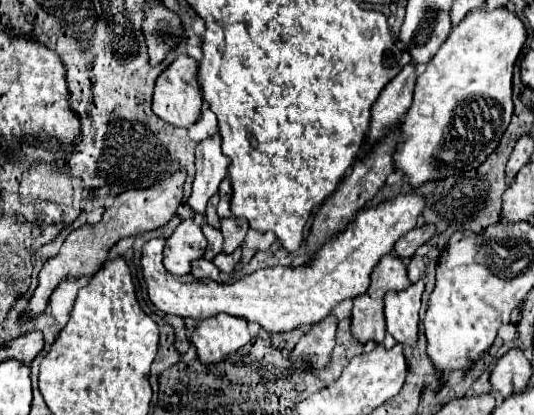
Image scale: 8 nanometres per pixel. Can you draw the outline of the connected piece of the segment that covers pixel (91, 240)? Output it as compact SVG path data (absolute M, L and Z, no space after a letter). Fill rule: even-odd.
M180 171L180 173L174 173L172 177L166 177L164 181L160 181L160 185L152 185L152 189L124 191L124 193L114 197L114 203L104 211L102 221L98 225L94 225L94 227L84 225L82 229L72 231L66 237L60 253L44 263L44 267L40 271L40 283L38 283L38 287L34 291L34 297L32 297L30 305L28 305L28 313L24 313L24 317L32 319L32 317L40 315L46 309L46 303L48 303L52 291L58 287L58 283L66 275L74 275L74 277L84 277L86 273L94 275L104 265L108 251L112 249L112 245L118 239L132 237L132 235L138 235L138 233L146 233L146 231L158 229L164 223L168 223L172 219L172 215L176 213L180 201L182 201L184 179L186 179L186 173Z

